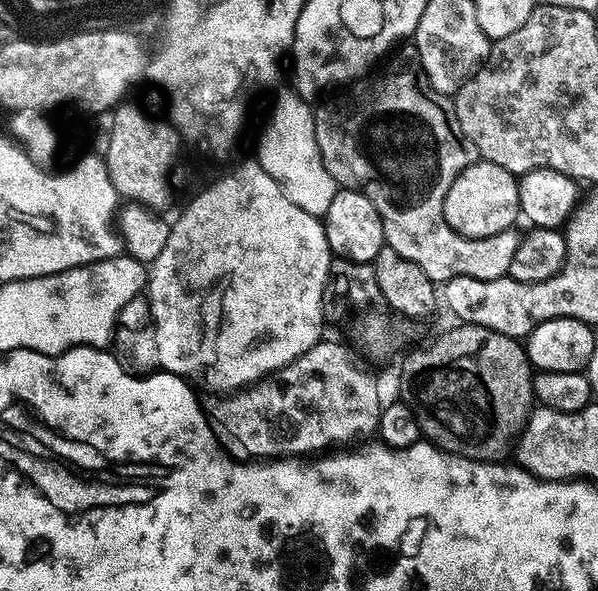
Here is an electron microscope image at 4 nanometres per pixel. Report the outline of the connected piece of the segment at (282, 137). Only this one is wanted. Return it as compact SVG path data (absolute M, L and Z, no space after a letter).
M292 89L283 91L261 134L257 162L286 192L288 198L306 213L322 217L339 191L325 168L317 146L314 107Z

